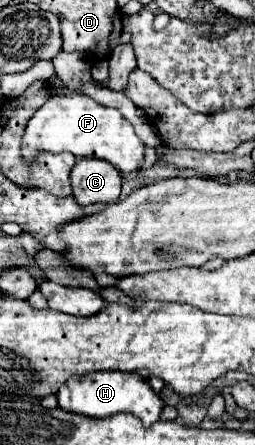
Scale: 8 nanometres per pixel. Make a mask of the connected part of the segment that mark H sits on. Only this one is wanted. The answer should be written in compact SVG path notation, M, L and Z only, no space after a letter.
M99 371L99 373L91 373L91 375L83 377L83 379L73 379L59 389L57 401L63 411L93 417L93 419L105 419L105 417L111 417L117 413L131 413L137 419L141 419L141 423L145 427L159 421L159 413L163 407L161 397L149 387L149 383L145 379L127 375L127 373L119 373L119 371Z

